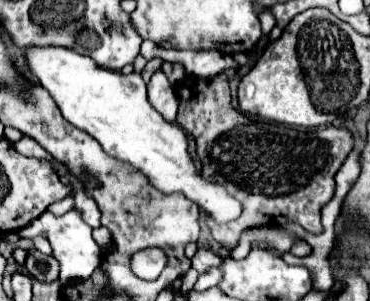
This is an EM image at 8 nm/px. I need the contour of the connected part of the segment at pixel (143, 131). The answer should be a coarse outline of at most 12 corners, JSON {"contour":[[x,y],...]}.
{"contour":[[29,48],[63,118],[217,224],[239,200],[197,172],[141,74]]}

